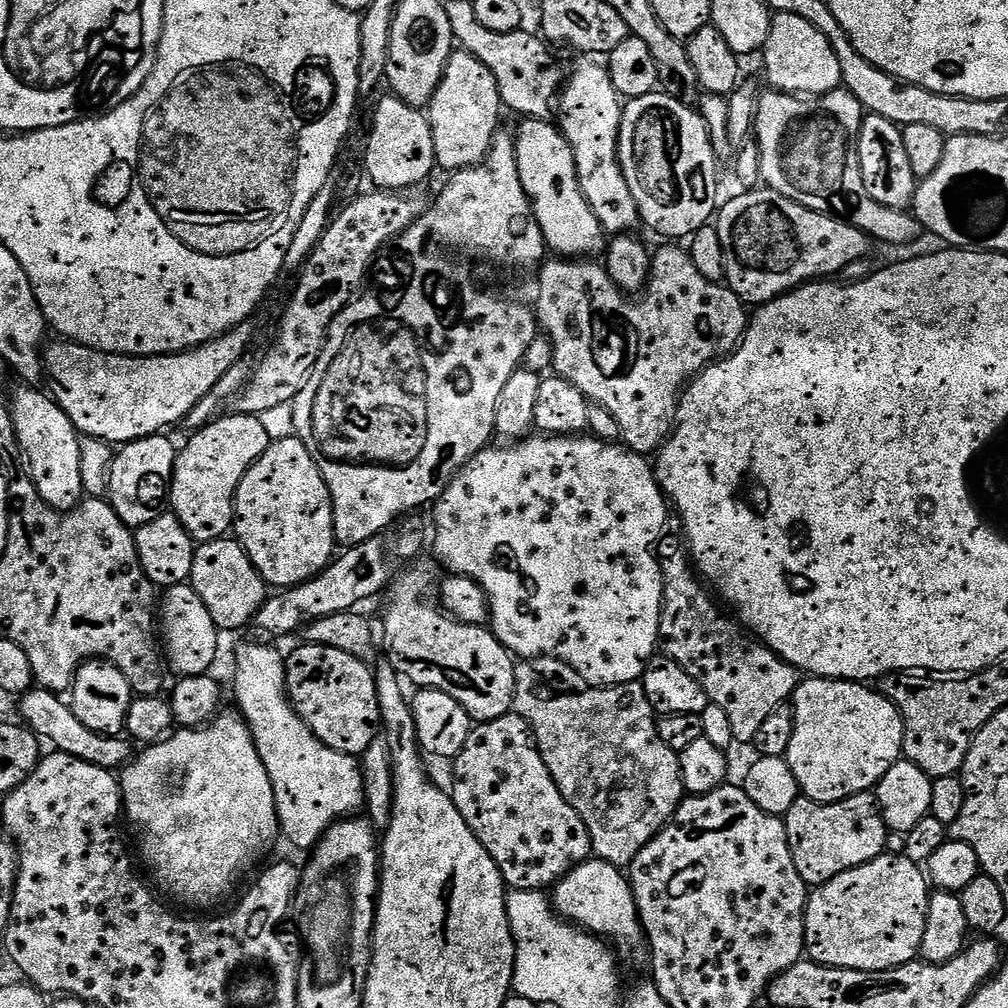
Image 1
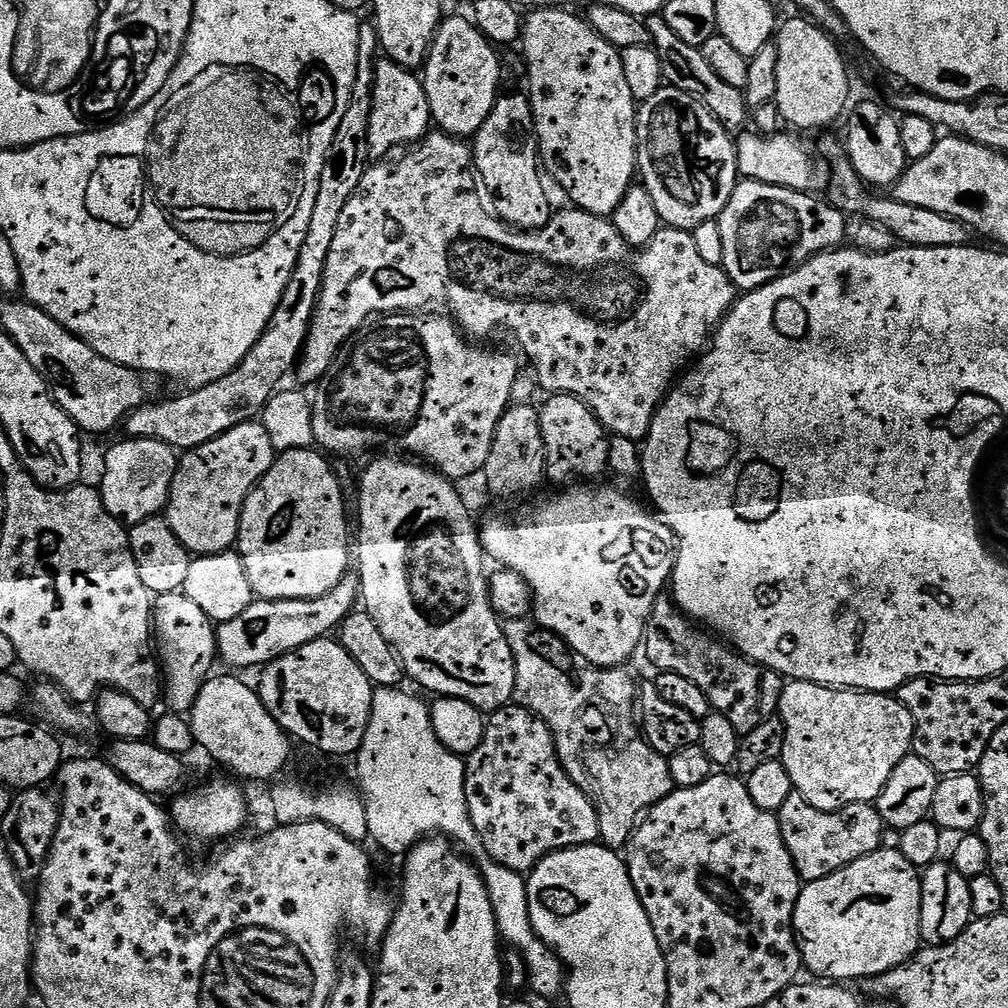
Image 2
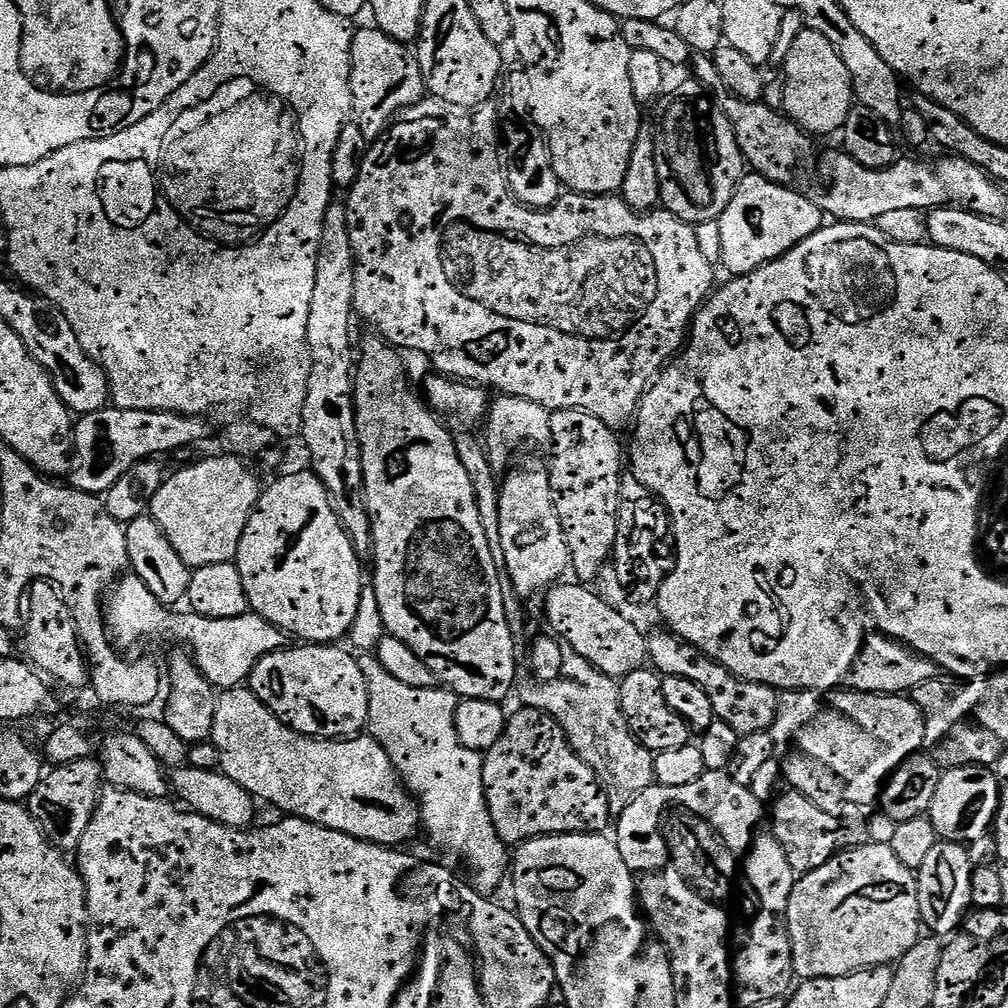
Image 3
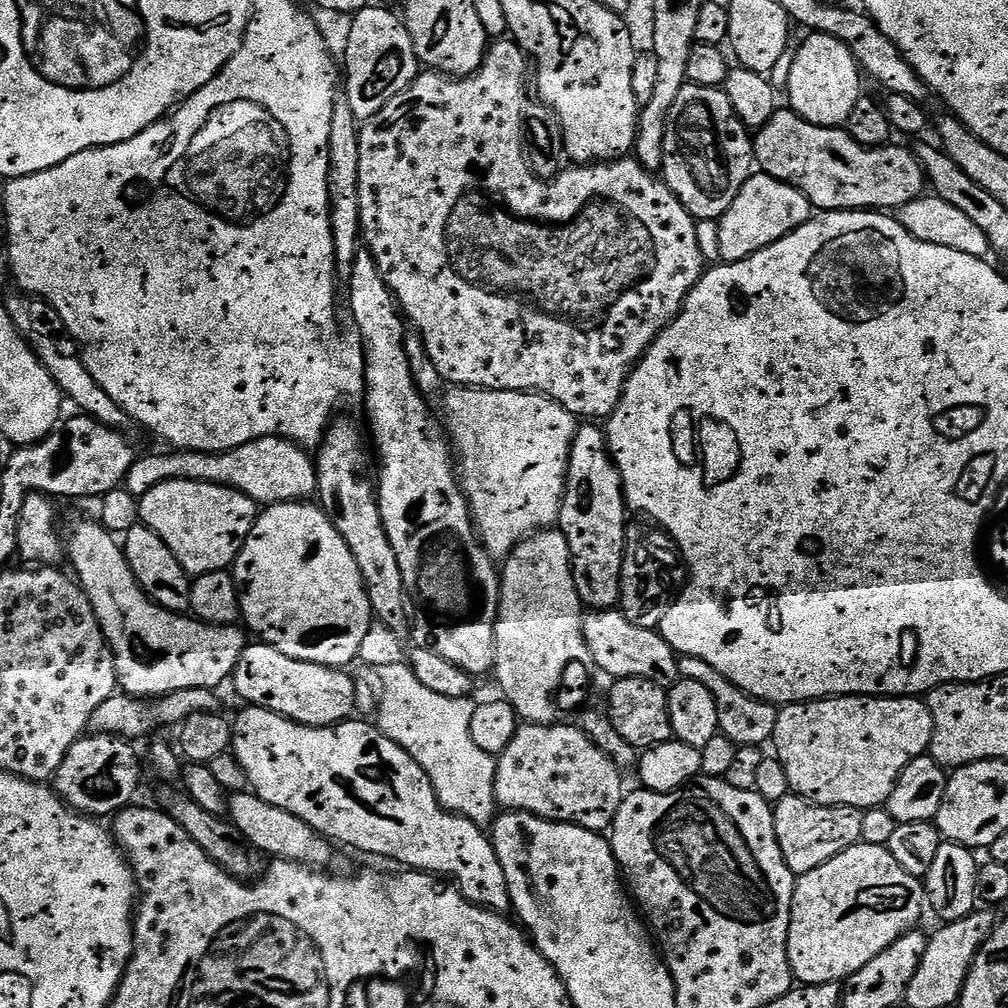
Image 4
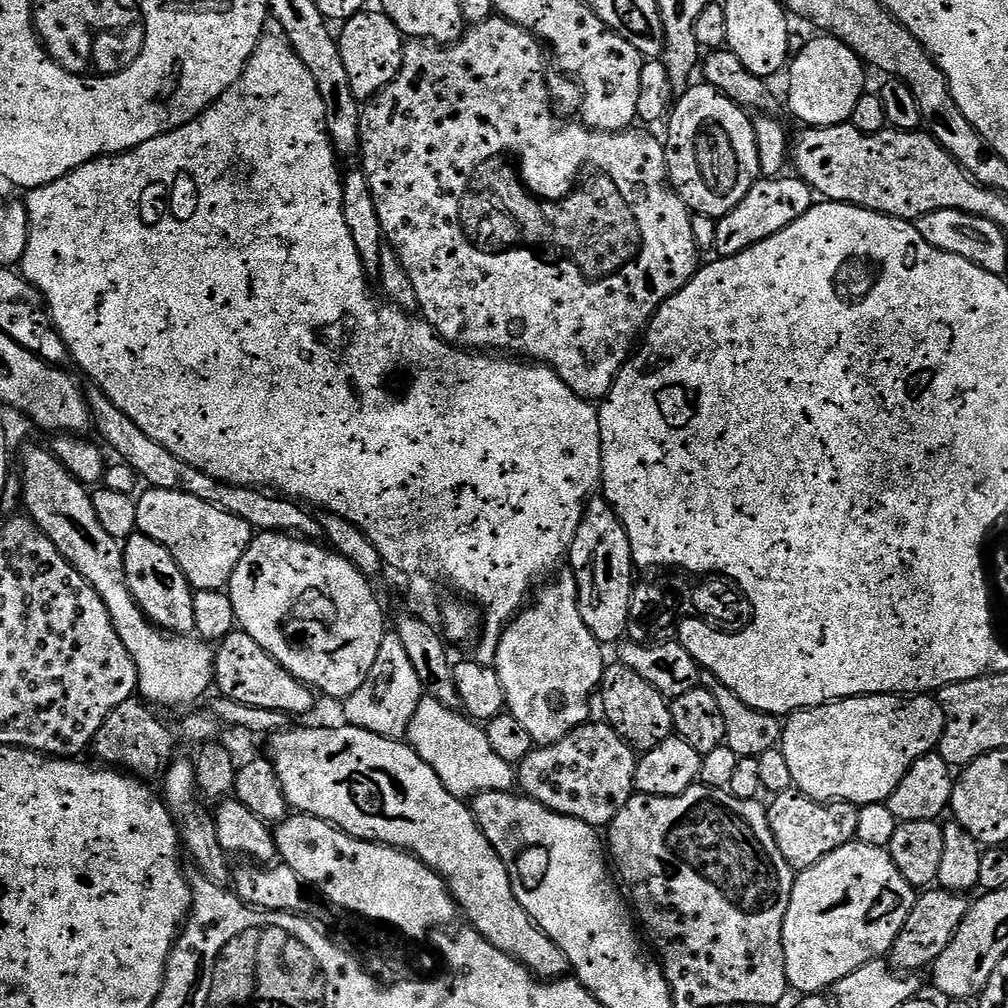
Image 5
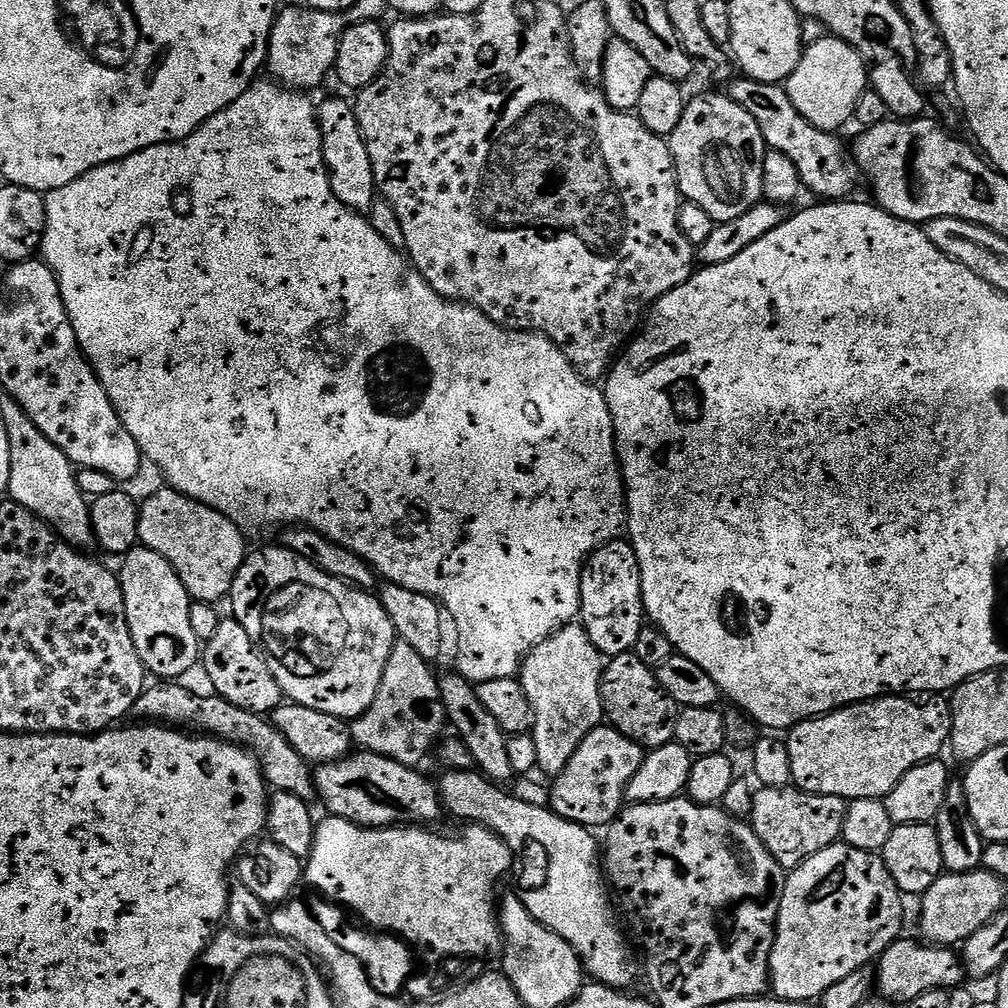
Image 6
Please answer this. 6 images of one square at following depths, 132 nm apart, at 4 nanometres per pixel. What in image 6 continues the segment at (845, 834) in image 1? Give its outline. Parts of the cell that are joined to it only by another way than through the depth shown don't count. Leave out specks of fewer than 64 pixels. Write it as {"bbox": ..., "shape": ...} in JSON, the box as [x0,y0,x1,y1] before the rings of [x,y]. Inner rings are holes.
{"bbox":[750,786,849,870],"shape":[[[795,786],[761,787],[754,798],[750,823],[758,838],[762,838],[766,850],[774,854],[781,868],[791,870],[806,862],[806,858],[826,850],[843,837],[848,805],[849,801],[837,796],[819,796],[813,792],[801,792]]]}

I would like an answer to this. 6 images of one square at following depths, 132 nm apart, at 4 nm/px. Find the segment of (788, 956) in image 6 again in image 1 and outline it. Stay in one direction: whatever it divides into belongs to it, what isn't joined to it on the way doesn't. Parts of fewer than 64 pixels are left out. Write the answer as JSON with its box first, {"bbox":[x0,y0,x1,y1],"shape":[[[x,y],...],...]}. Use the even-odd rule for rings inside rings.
{"bbox":[804,854,930,972],"shape":[[[885,854],[874,858],[870,862],[866,862],[862,866],[858,866],[854,870],[846,870],[846,874],[838,874],[838,878],[819,885],[809,895],[808,906],[804,910],[804,947],[807,959],[815,960],[817,964],[825,964],[828,968],[849,968],[850,970],[862,970],[863,972],[885,972],[891,968],[909,964],[911,960],[917,959],[920,956],[922,934],[926,930],[929,895],[930,881],[925,869],[905,855],[891,856]]]}

